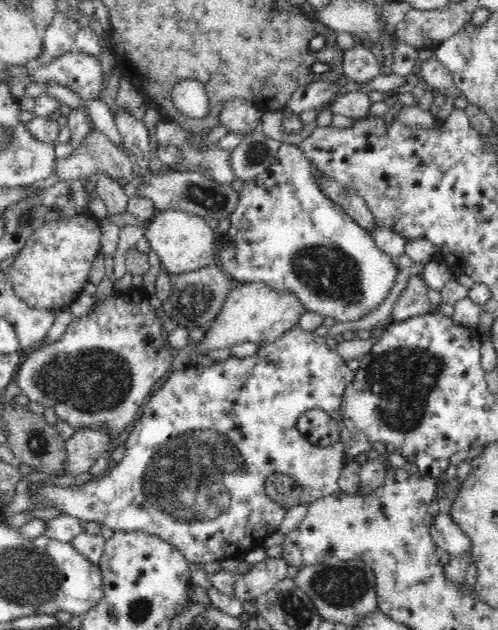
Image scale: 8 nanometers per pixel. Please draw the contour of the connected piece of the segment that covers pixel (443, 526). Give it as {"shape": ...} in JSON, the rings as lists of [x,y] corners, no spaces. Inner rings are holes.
{"shape":[[[439,512],[429,528],[432,540],[450,559],[471,558],[471,538],[455,523],[452,515]]]}

